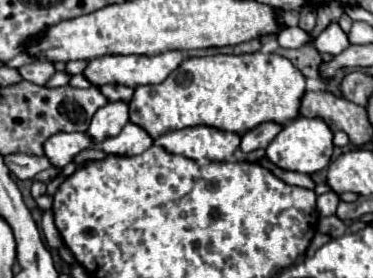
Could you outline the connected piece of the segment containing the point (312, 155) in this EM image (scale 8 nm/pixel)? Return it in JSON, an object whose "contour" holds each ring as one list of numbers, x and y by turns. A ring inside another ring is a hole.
{"contour":[[297,117,283,125,279,135,271,141,267,147,267,157,275,167,287,169,287,171,297,171,311,175,315,171,321,171,329,165,329,159,333,155,333,133,327,127,325,121,321,119,307,119,307,117]]}

